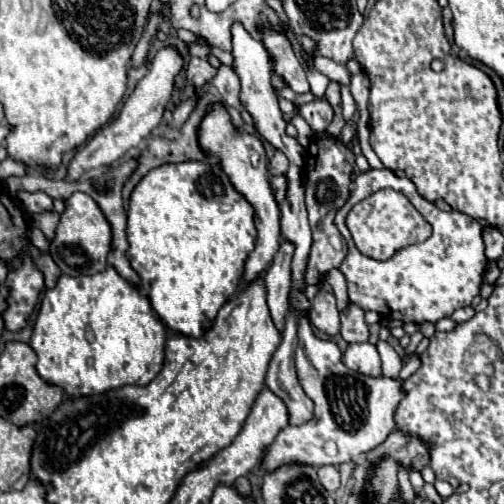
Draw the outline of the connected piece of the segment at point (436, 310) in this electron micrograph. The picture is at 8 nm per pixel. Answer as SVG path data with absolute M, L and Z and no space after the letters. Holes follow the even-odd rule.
M369 169L365 173L359 173L355 179L355 189L351 191L349 199L335 215L335 225L349 247L349 253L339 267L347 279L349 301L359 305L363 311L377 311L385 319L413 321L421 325L421 321L435 323L443 317L451 317L455 309L471 305L471 301L479 295L483 273L489 263L485 255L483 227L479 225L479 221L461 211L437 209L431 201L419 195L411 179L397 177L391 169ZM385 187L393 187L395 191L401 191L413 203L413 207L431 223L433 233L427 241L417 245L407 245L399 249L391 259L377 261L363 255L355 247L351 233L345 227L345 217L355 203L369 197L373 191Z

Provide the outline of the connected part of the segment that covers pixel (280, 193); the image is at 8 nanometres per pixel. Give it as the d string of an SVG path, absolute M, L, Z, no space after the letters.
M285 175L271 177L271 189L275 193L275 199L281 203L285 199L285 193L287 193L287 179L285 179Z

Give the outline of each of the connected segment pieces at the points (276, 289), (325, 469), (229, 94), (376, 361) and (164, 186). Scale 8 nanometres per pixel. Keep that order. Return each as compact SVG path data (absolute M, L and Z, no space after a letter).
M283 239L271 267L265 271L267 305L279 331L283 329L283 315L287 315L287 307L289 307L289 291L293 281L291 259L293 259L293 243Z
M323 465L323 467L319 467L319 481L321 481L321 485L327 489L327 491L337 491L339 489L339 471L337 471L337 467L333 467L333 465Z
M221 65L221 67L219 67L219 71L217 71L217 75L215 75L209 83L219 91L221 99L223 99L227 105L237 107L237 109L241 111L241 115L243 115L245 123L253 123L253 121L251 121L251 117L249 117L249 113L247 113L247 111L243 109L243 105L239 103L239 77L235 75L235 71L233 71L233 69L229 69L229 67Z
M353 343L343 355L343 363L353 371L363 375L379 377L381 375L381 357L373 343Z
M185 161L149 171L131 193L127 217L127 259L133 271L139 275L141 289L149 299L153 287L151 307L173 331L187 337L203 337L211 329L217 311L239 289L245 259L251 253L257 237L253 207L233 189L219 165Z

